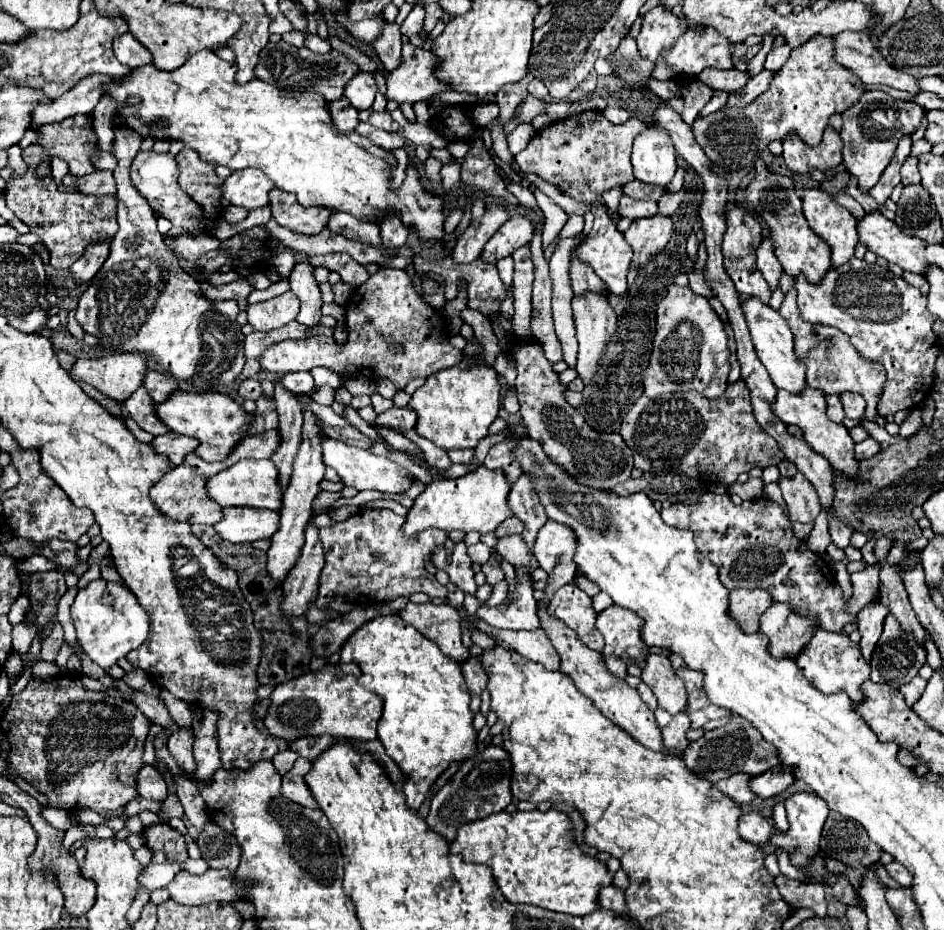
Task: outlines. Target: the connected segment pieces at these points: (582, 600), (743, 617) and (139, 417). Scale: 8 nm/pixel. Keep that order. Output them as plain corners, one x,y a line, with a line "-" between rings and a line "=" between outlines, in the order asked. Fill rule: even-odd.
568,583
560,587
558,593
554,593
548,611
550,615
562,619
570,629
574,629
586,645
598,645
600,635
594,627
596,611
592,609
592,599
574,583
=
734,589
730,591
730,607
728,607
728,615
732,619
736,619
736,623
740,625
742,631
746,633
756,633
758,631
758,621
760,615
772,605
772,597
768,591
762,589
754,589
754,591
746,591
746,589
=
140,387
138,391
134,391
126,401
124,401
126,411
130,413
130,417
148,433
152,435
164,435
168,433
168,427
164,427
164,423
160,423
160,419
154,413
154,401
148,395
148,391
144,387

